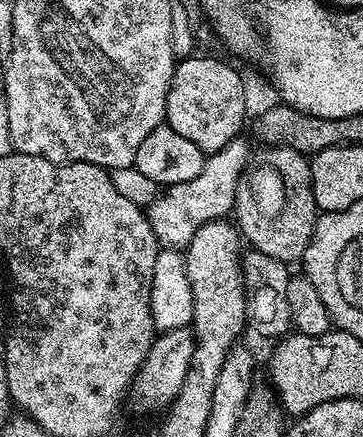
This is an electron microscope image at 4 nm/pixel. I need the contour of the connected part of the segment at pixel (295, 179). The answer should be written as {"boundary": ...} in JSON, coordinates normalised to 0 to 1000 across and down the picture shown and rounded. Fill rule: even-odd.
{"boundary":[[[791,332],[730,336],[667,396],[653,421],[647,513],[705,577],[788,602],[837,590],[840,568],[879,494],[857,428],[854,362]]]}

